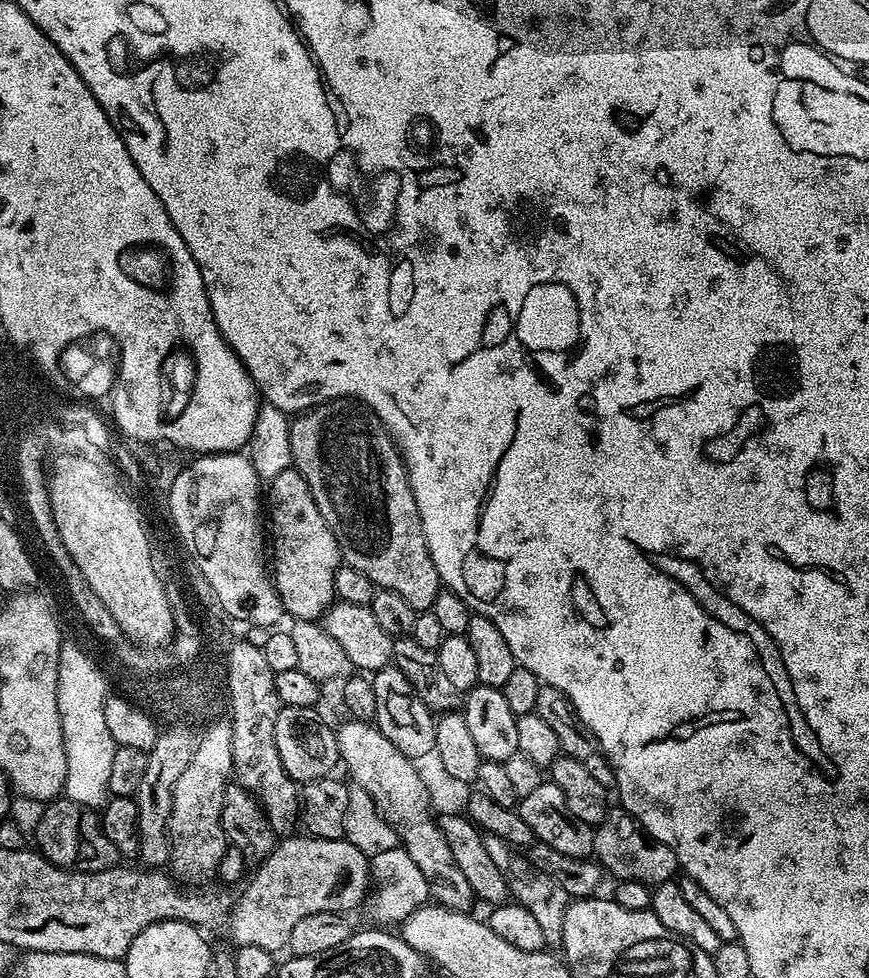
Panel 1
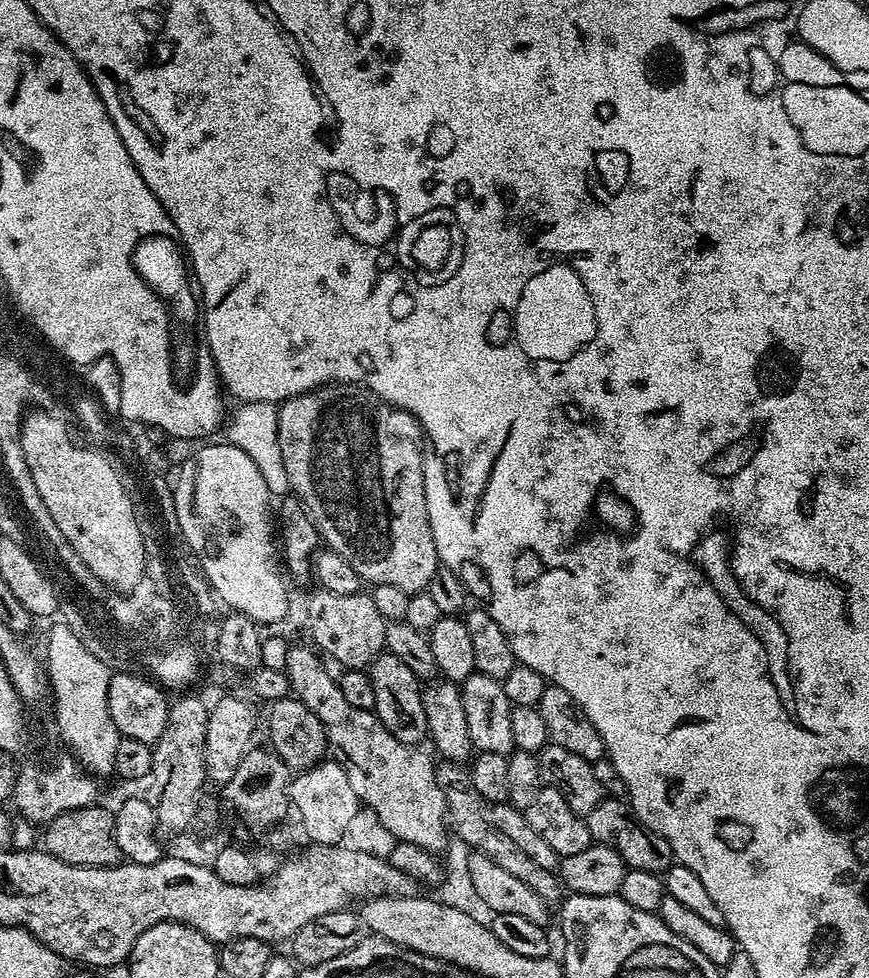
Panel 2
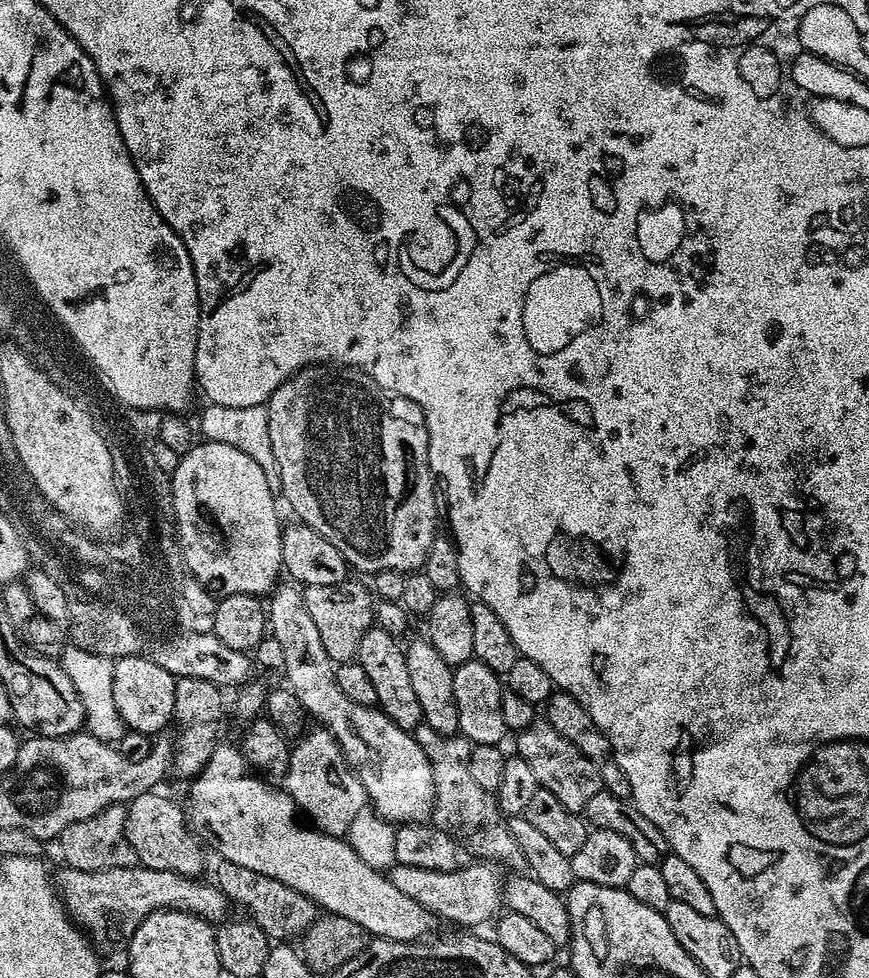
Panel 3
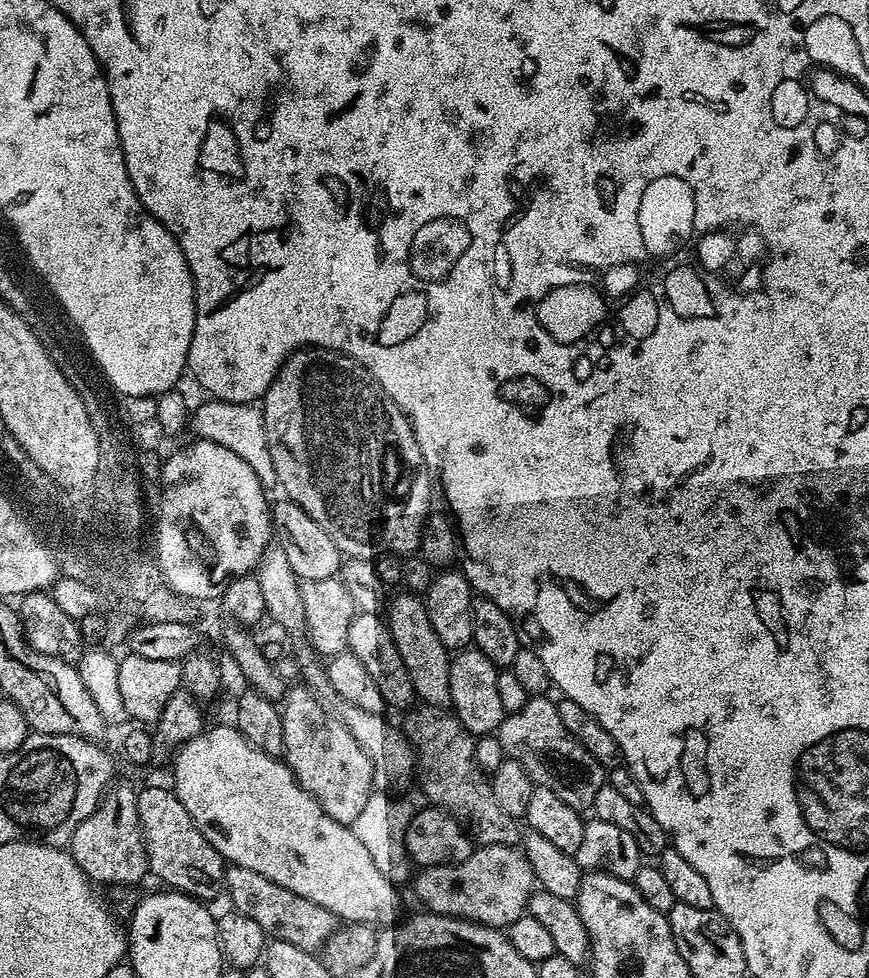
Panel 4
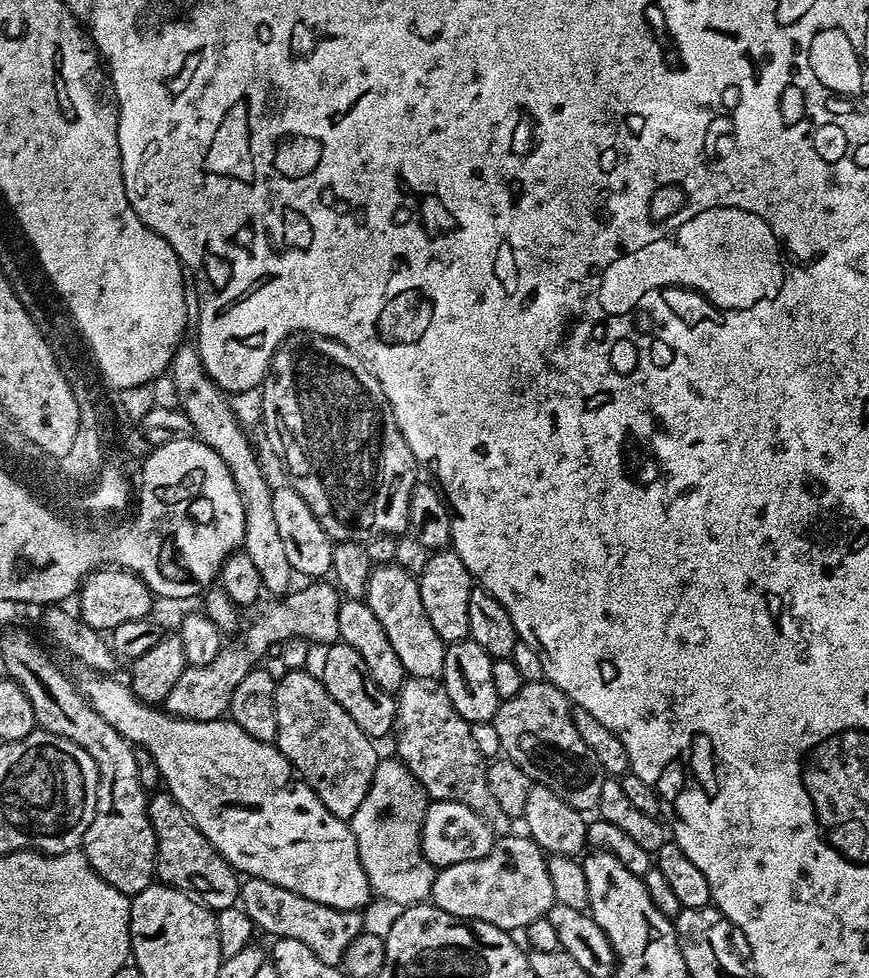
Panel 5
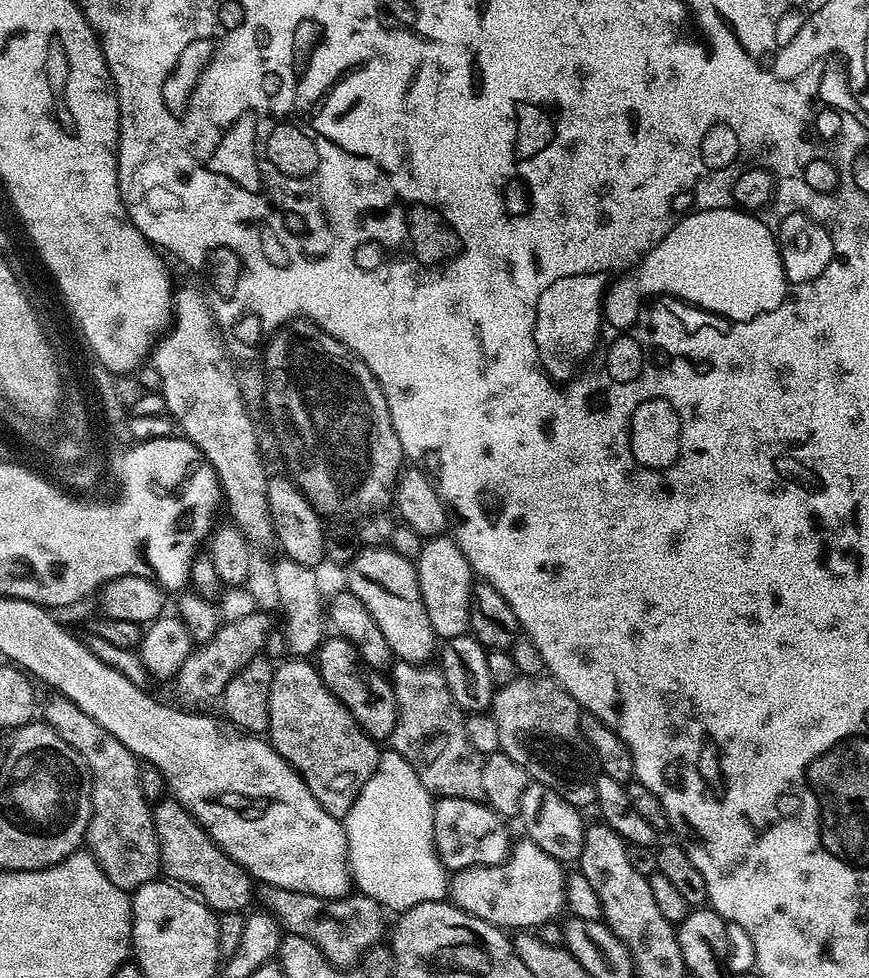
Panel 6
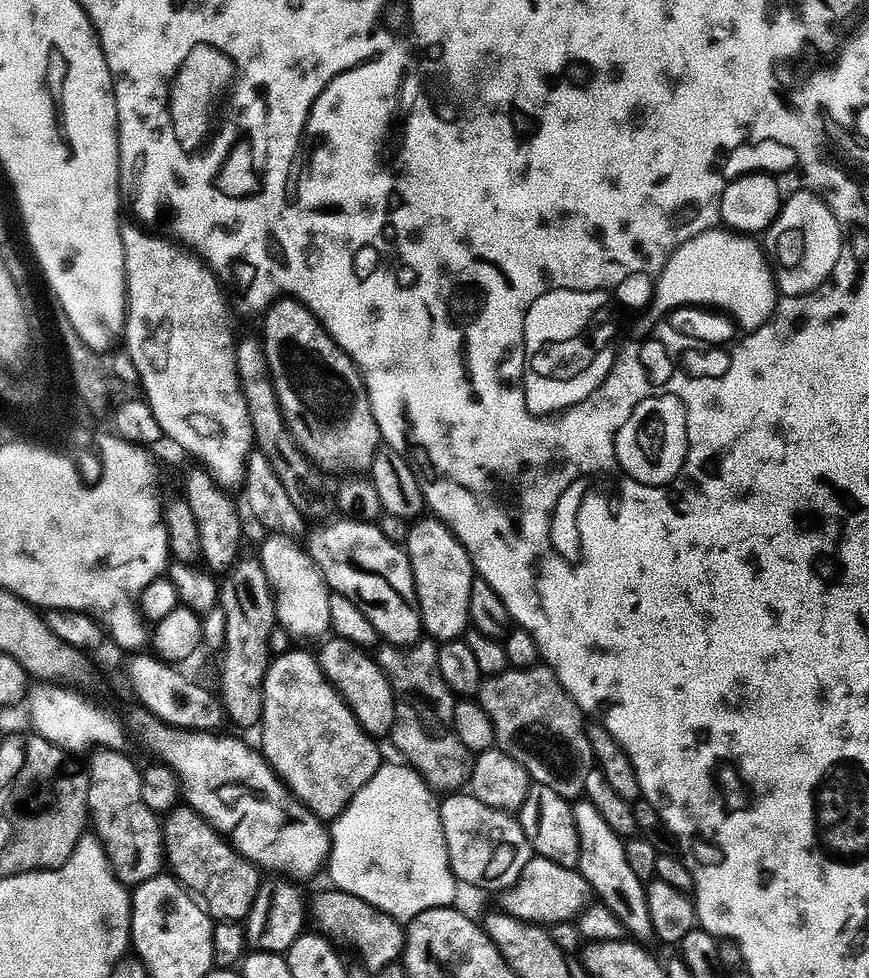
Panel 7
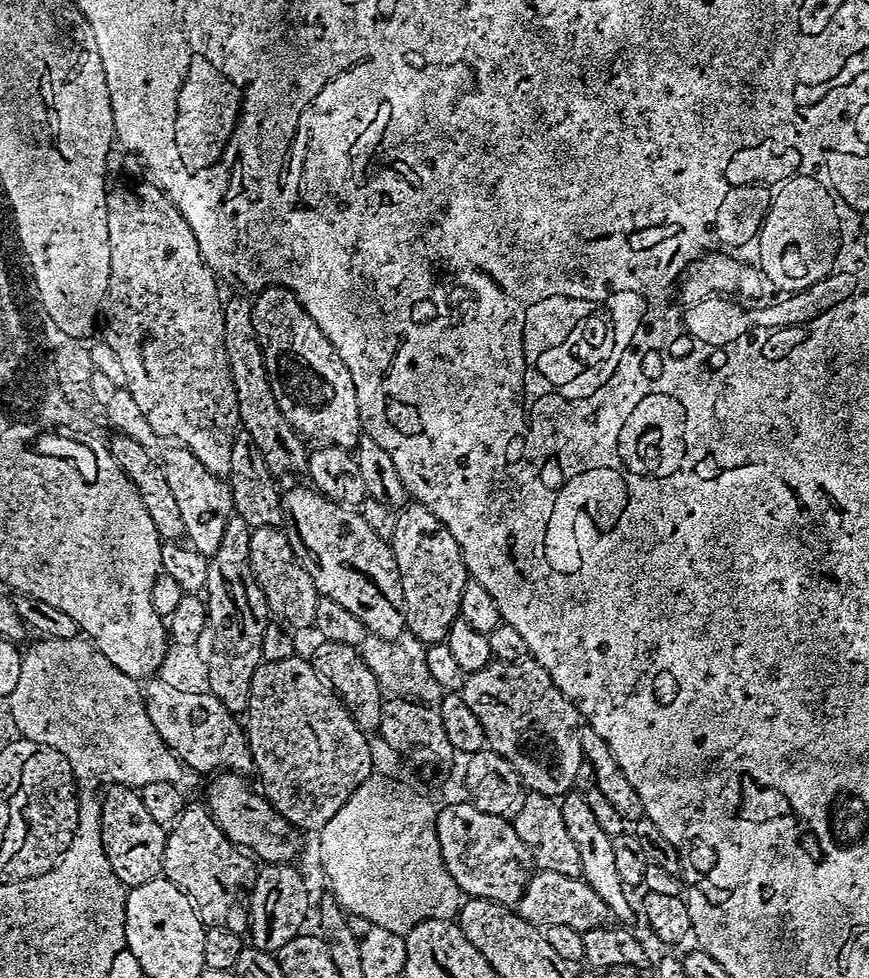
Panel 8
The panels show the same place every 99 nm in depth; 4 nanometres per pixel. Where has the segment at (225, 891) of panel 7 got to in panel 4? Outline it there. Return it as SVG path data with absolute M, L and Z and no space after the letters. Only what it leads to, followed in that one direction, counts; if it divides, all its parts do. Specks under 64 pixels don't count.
M140 788L136 806L140 837L144 840L148 855L148 870L154 877L161 880L161 885L177 892L185 892L195 896L201 902L212 902L216 895L222 892L226 861L224 857L206 842L202 830L186 814L186 806L182 806L175 791L168 788Z

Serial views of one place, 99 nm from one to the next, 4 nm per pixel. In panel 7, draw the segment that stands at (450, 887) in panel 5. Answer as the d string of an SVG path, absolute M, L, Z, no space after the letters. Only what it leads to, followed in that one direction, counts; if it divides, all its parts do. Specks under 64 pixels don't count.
M533 855L526 862L522 874L518 874L514 883L503 889L499 896L499 907L507 915L528 920L531 924L551 926L563 920L575 921L589 903L590 889L584 881L584 875L576 868L558 866L558 862L550 862L544 856Z

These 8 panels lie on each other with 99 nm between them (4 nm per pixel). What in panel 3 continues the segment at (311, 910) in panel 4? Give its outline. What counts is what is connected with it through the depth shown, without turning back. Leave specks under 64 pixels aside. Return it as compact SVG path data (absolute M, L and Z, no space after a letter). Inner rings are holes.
M219 859L216 864L214 882L220 892L231 903L241 904L248 911L245 913L267 933L269 939L282 942L301 937L304 931L316 921L318 906L301 892L278 882L277 879L260 874L256 870L250 870L249 867L239 866L229 860ZM294 936L295 938L292 938Z

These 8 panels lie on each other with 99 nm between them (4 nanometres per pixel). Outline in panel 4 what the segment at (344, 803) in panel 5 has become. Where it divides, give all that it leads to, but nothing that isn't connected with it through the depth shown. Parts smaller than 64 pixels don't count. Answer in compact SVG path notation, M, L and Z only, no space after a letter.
M289 687L282 701L282 759L302 790L318 802L326 815L350 826L373 794L372 763L340 717L325 708L311 688L299 687Z

